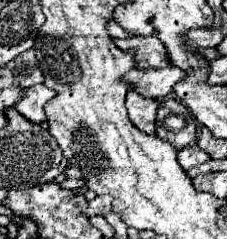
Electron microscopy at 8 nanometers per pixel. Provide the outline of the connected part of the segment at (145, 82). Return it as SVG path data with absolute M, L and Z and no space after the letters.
M166 66L162 70L134 68L126 74L126 84L130 86L130 90L136 90L138 94L146 94L150 98L164 100L172 92L174 84L182 80L184 76L186 76L184 70L176 66Z

